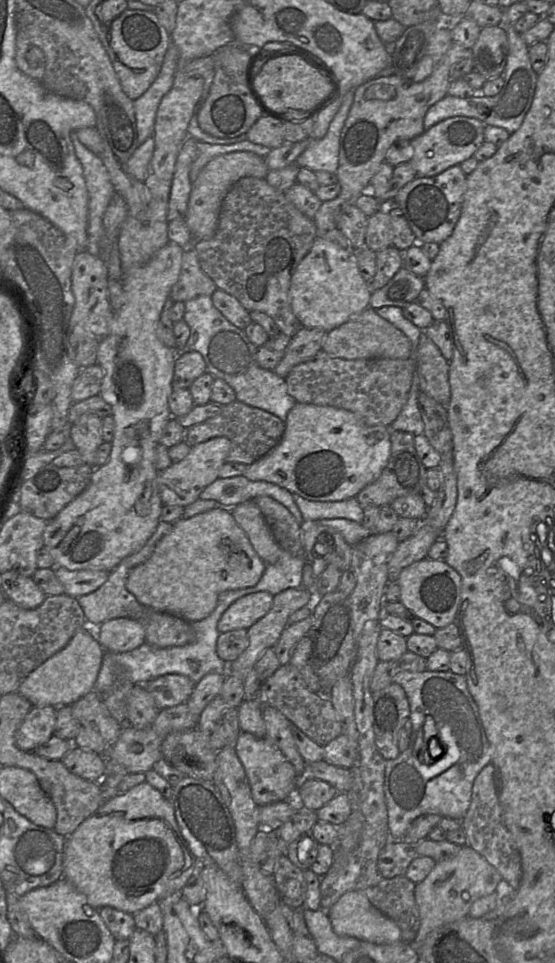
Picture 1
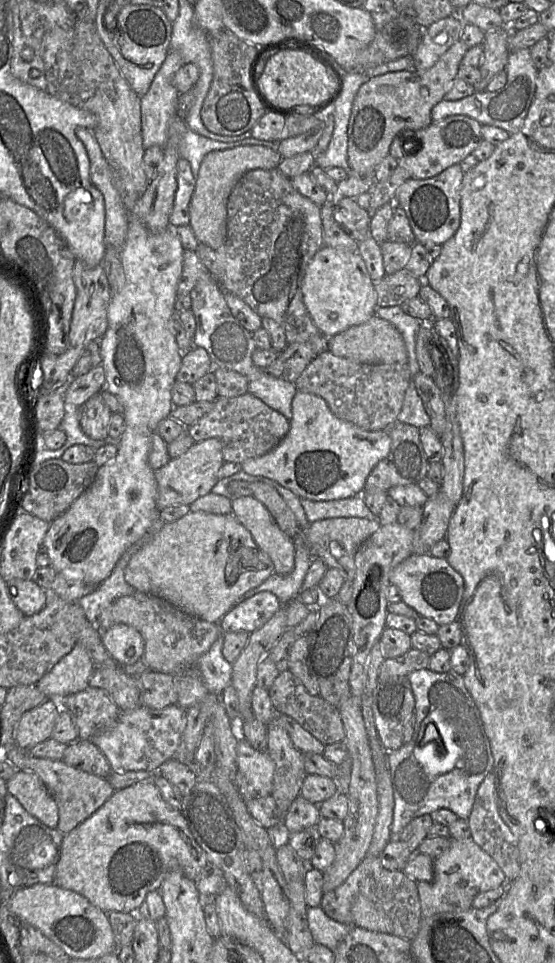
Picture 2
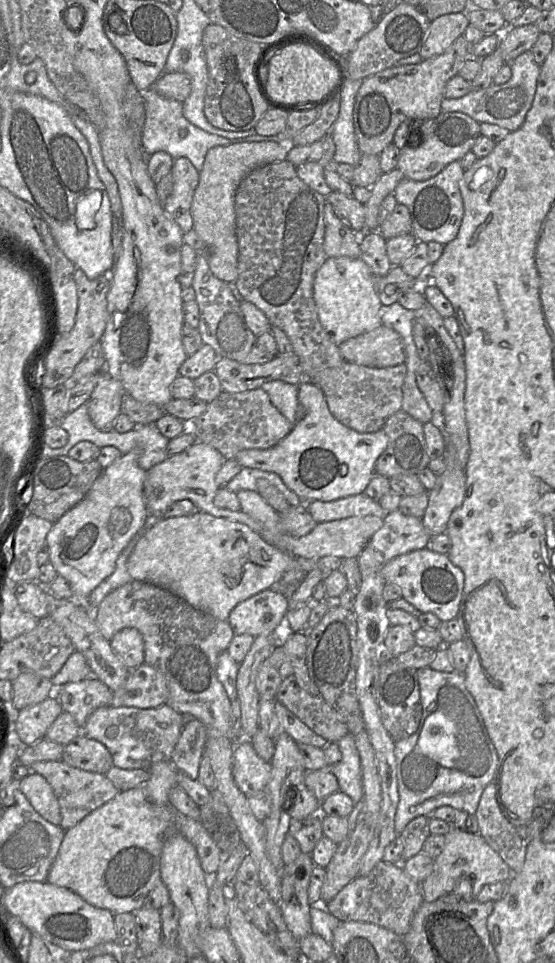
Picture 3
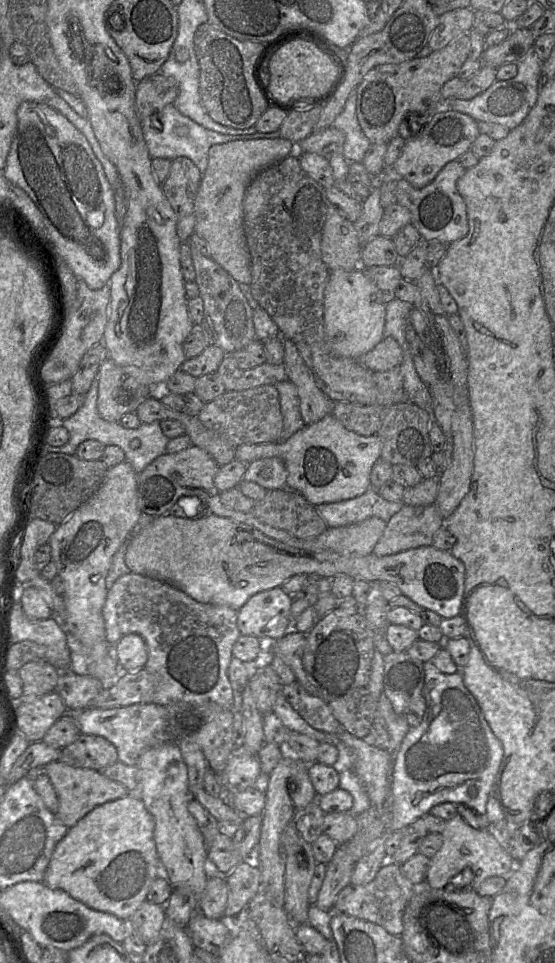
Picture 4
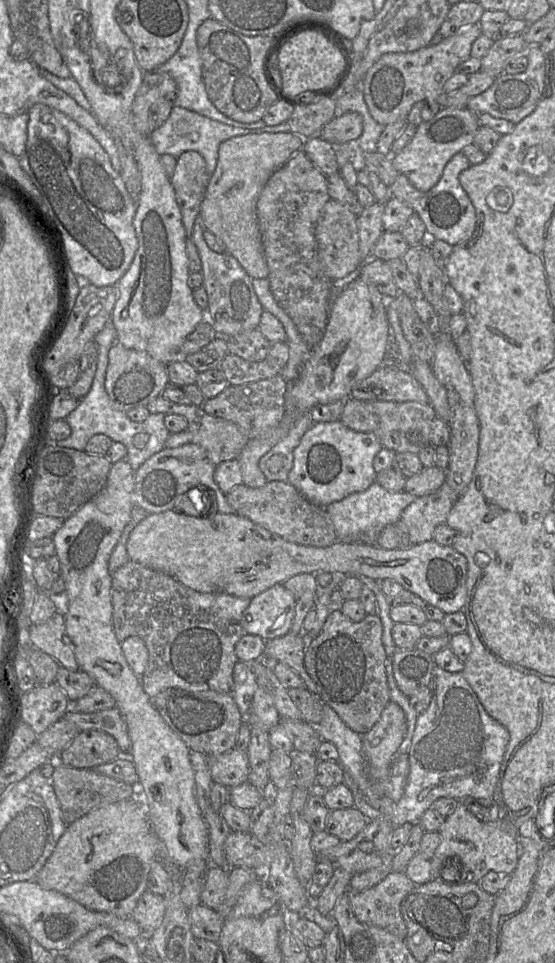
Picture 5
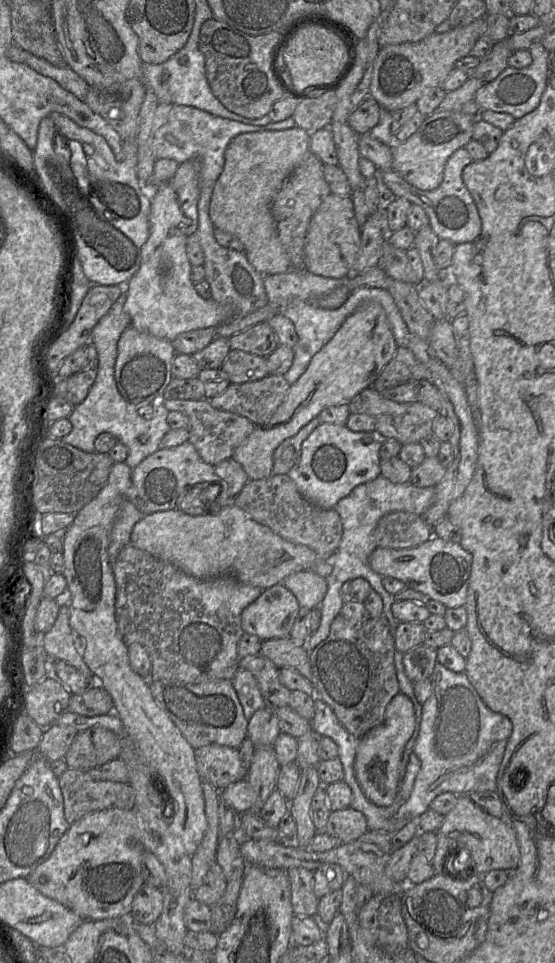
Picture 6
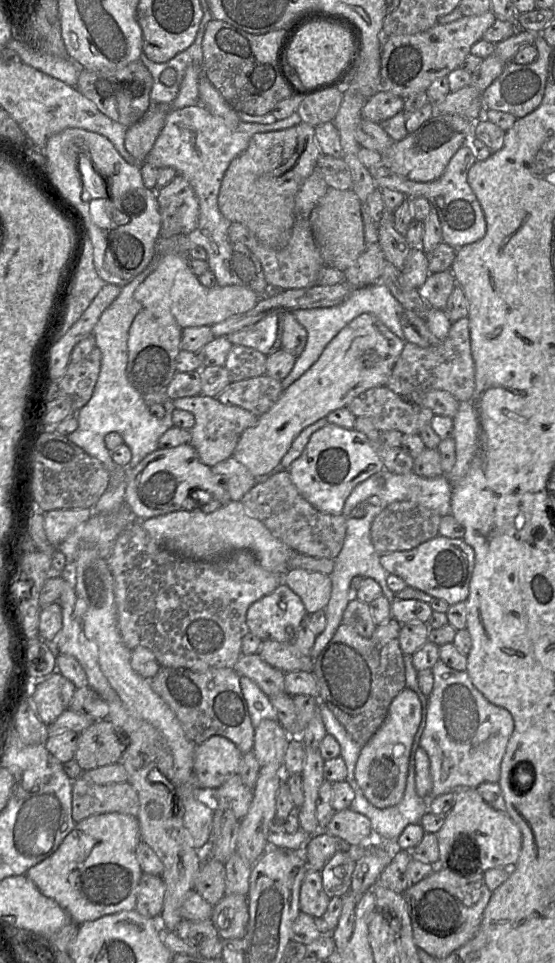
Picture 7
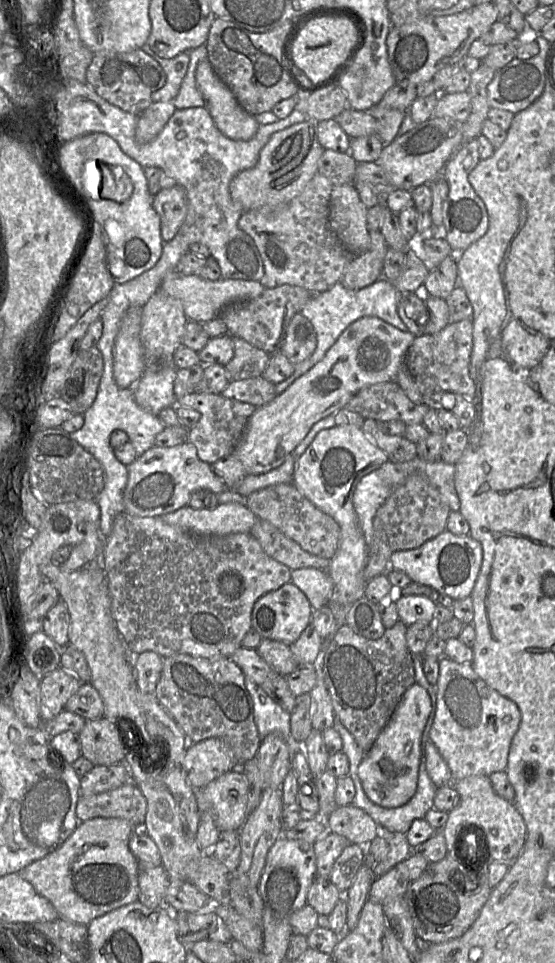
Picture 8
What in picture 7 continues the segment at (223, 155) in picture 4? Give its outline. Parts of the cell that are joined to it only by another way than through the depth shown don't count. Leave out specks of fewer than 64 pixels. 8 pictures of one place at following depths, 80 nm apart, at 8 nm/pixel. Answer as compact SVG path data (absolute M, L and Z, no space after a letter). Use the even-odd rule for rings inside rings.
M304 122L284 130L254 134L246 150L230 162L223 176L218 194L221 214L232 223L245 225L264 245L273 249L285 247L296 219L295 196L305 179L314 171L321 155L315 139L315 127Z

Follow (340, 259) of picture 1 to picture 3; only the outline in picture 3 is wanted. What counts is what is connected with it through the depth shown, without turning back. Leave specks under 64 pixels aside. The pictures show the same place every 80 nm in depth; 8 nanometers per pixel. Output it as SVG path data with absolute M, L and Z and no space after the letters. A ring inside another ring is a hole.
M328 257L315 275L313 297L319 321L337 346L382 324L376 277L361 258Z

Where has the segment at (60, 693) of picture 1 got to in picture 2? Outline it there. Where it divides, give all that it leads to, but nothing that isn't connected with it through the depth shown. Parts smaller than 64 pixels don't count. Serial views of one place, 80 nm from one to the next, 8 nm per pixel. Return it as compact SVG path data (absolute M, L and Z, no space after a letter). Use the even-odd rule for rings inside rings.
M76 643L36 686L49 699L63 699L87 688L94 669L94 663L87 650L80 643Z

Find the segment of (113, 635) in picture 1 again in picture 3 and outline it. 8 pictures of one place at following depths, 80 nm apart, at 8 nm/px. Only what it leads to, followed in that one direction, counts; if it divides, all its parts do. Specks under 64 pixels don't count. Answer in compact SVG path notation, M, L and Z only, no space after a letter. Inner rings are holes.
M124 628L109 641L111 648L128 670L144 663L144 641L135 628Z

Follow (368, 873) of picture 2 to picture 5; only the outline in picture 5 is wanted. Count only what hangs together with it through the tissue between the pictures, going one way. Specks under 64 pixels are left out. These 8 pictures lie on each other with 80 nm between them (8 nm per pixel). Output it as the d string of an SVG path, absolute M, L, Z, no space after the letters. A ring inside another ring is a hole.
M391 871L370 889L360 893L348 891L349 900L359 921L405 939L407 927L401 904L414 887L404 872Z

